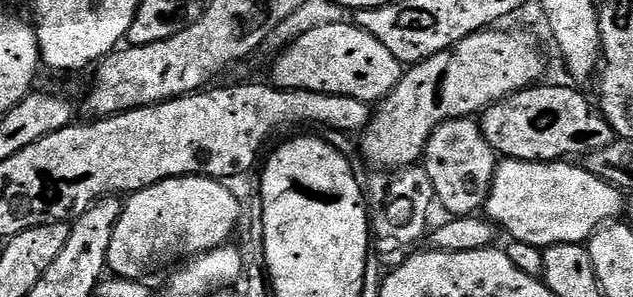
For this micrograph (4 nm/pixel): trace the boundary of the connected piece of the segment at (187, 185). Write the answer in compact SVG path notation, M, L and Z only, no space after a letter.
M182 175L134 192L128 198L131 200L123 203L123 212L113 229L113 241L109 241L107 254L107 271L120 275L123 281L143 281L146 275L162 267L170 268L180 261L224 246L239 223L239 199L227 187L230 186L226 182L204 175Z

